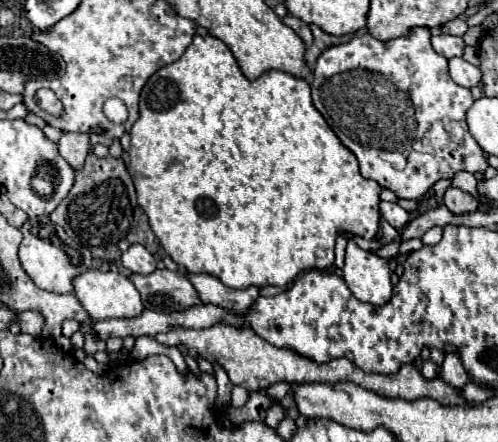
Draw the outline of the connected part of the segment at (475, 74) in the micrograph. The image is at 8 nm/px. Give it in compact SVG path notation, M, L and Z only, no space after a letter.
M450 59L448 63L450 63L450 77L458 85L462 85L466 89L472 89L472 87L480 85L482 73L480 73L480 69L476 65L472 65L472 63L464 61L464 59Z

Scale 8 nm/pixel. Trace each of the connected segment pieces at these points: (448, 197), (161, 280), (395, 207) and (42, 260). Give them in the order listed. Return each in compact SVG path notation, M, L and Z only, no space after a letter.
M450 187L450 189L444 193L444 205L446 205L448 211L452 211L454 215L466 215L466 213L474 213L480 203L478 203L472 195L468 195L466 191L460 191L460 189Z
M154 271L152 275L130 275L132 283L136 283L136 289L140 291L146 309L162 311L162 313L176 313L186 311L196 305L204 305L194 285L188 281L188 277L180 271Z
M380 203L380 213L382 213L382 217L394 227L394 229L404 229L406 225L408 225L408 221L410 221L410 215L398 205L398 203Z
M32 217L22 225L24 239L20 243L20 263L28 277L44 291L52 293L72 293L74 291L74 277L92 269L92 255L82 245L70 239L64 229L52 223L48 217Z

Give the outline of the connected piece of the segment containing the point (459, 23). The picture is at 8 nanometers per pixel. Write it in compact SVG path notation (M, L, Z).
M454 19L454 21L450 21L450 23L446 23L446 25L442 27L442 33L456 35L456 37L462 37L466 31L468 31L468 25L466 25L466 21L462 21L462 19Z

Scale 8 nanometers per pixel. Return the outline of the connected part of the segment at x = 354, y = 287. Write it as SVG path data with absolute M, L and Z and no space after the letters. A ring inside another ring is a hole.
M348 241L342 273L348 289L358 301L372 305L386 305L390 301L392 283L386 259L380 259L374 253L360 249L354 241Z

